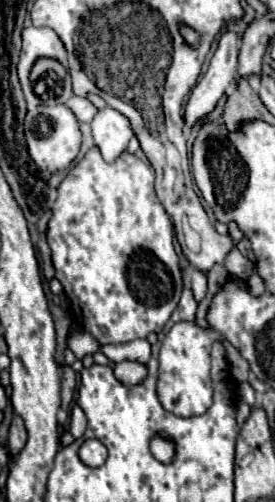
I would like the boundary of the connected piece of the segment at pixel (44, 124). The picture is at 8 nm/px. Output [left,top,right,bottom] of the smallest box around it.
[23,105,81,173]

